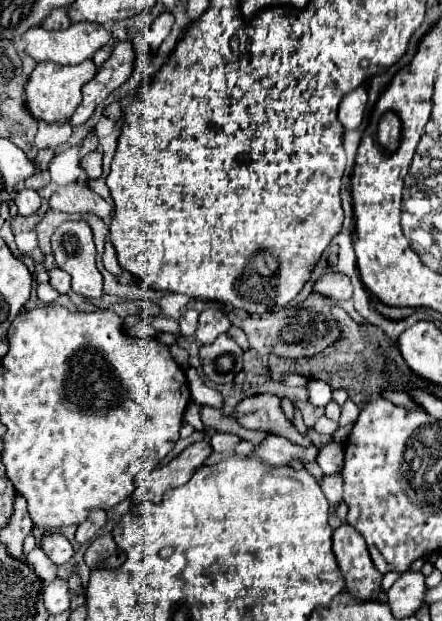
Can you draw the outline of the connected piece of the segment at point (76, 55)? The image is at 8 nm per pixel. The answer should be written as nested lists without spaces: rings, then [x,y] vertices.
[[[78,22],[78,24],[70,24],[70,28],[66,30],[54,30],[54,32],[42,30],[42,26],[36,26],[34,30],[28,30],[22,38],[26,40],[26,54],[36,58],[36,62],[50,60],[58,64],[80,64],[84,60],[90,60],[94,52],[98,52],[100,48],[108,46],[112,42],[112,32],[108,30],[108,26],[102,26],[102,24]]]

